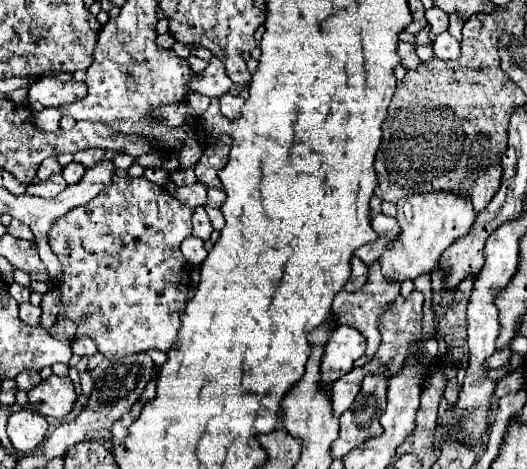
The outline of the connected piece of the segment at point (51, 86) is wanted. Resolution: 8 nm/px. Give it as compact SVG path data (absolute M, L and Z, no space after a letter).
M40 77L28 89L28 101L40 103L44 107L60 107L76 101L76 97L84 97L84 93L84 83L76 83L72 79L68 83L62 83L58 77Z

